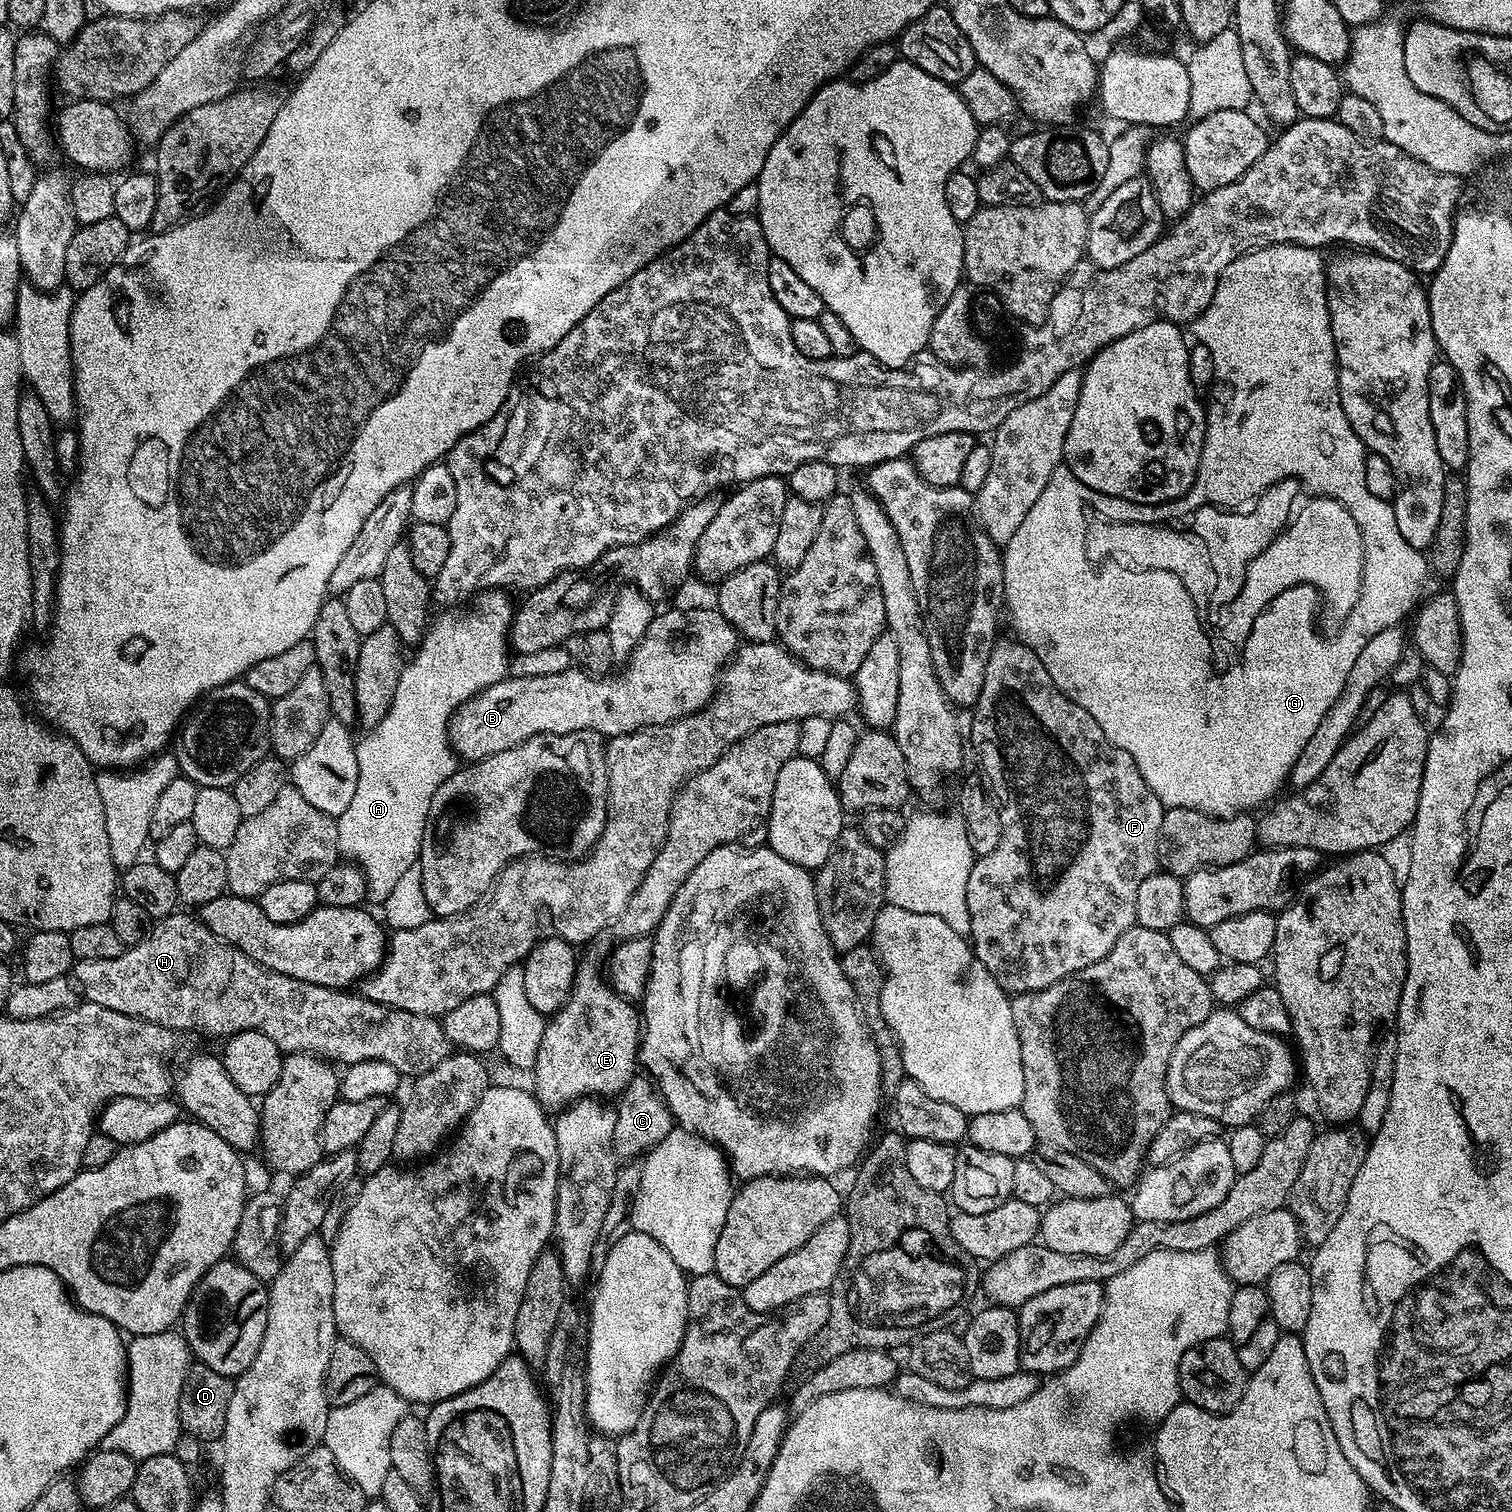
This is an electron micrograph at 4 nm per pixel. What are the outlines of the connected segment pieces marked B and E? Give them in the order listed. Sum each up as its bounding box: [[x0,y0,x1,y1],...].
[[448,607,738,762],[530,961,642,1110]]

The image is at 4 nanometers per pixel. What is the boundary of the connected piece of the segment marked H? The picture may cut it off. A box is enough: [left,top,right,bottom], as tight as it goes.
[74,910,450,1078]

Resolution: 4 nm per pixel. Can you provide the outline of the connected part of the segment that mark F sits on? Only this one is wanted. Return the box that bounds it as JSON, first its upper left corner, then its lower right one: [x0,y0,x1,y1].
[966,638,1166,994]

